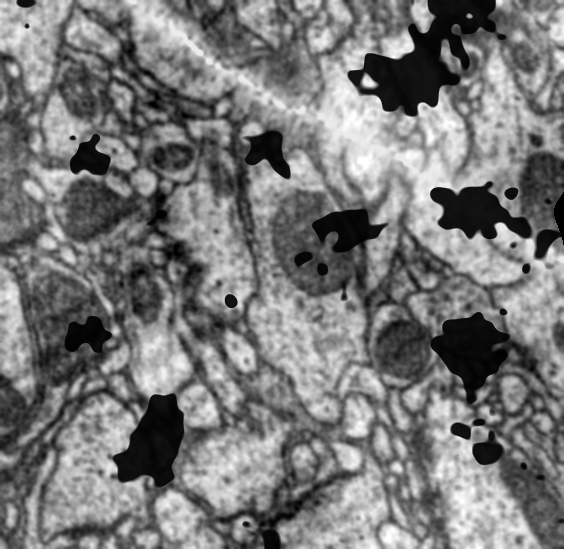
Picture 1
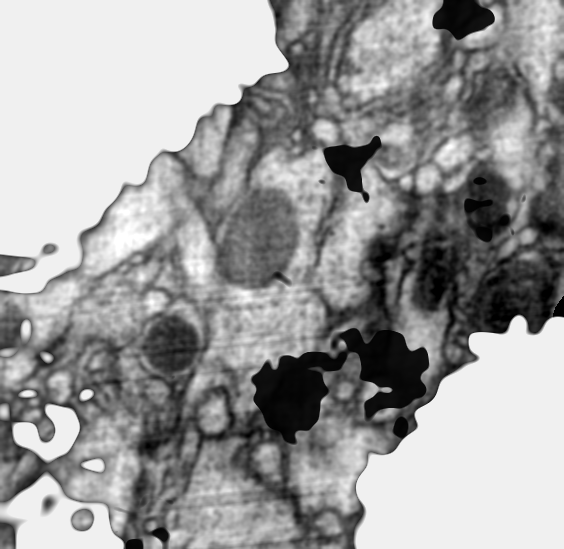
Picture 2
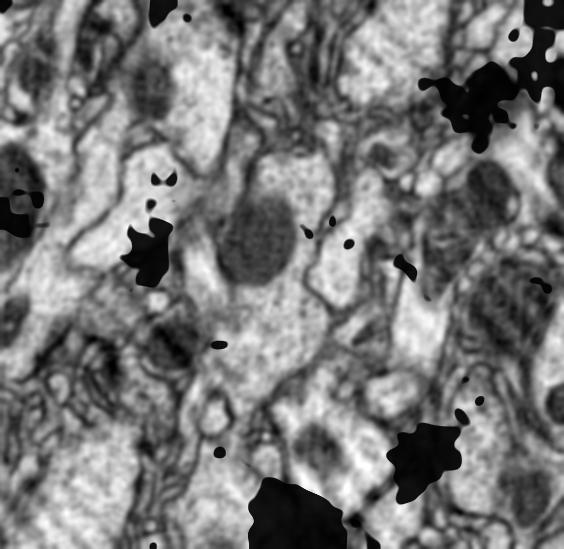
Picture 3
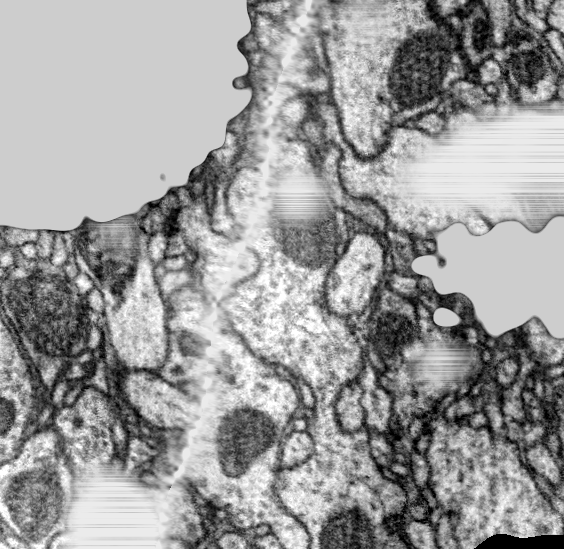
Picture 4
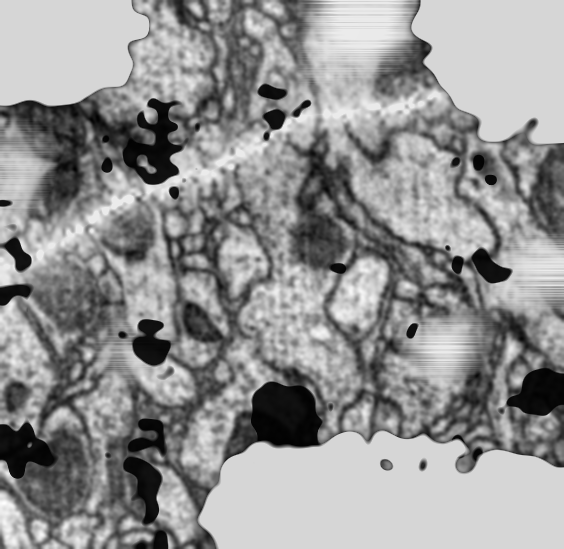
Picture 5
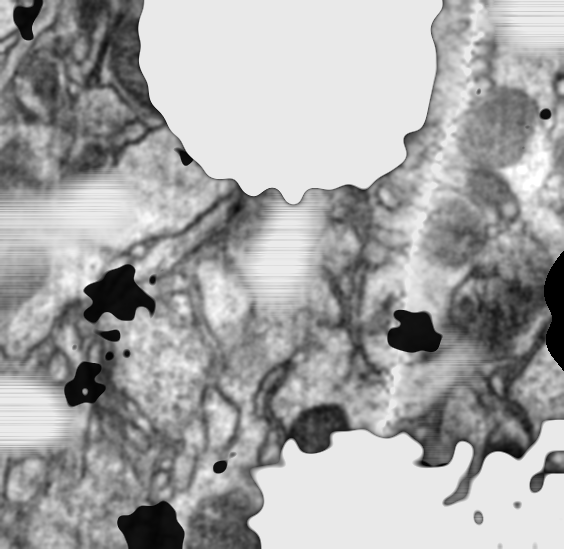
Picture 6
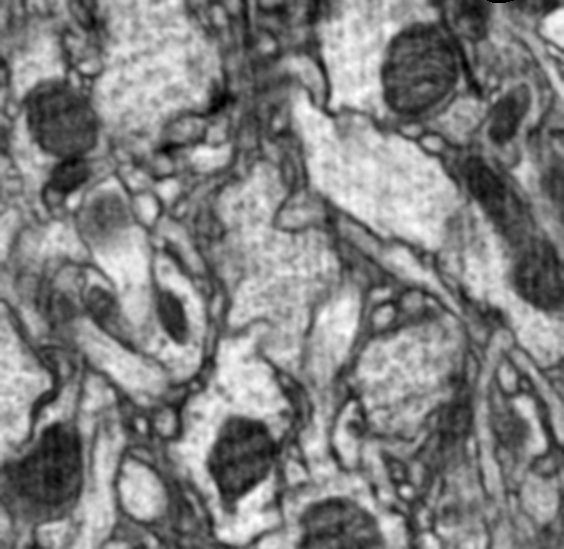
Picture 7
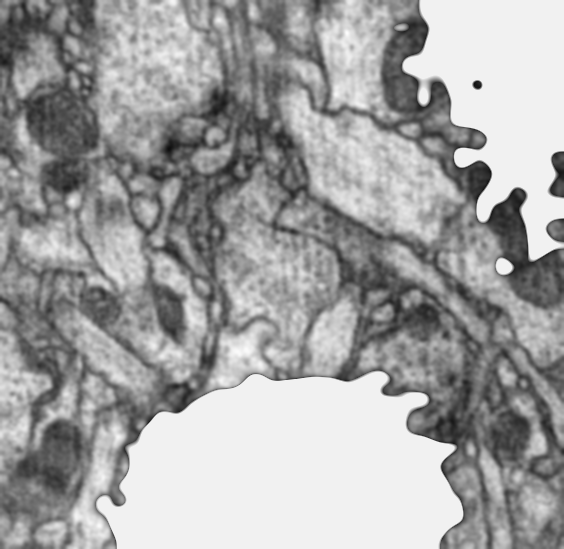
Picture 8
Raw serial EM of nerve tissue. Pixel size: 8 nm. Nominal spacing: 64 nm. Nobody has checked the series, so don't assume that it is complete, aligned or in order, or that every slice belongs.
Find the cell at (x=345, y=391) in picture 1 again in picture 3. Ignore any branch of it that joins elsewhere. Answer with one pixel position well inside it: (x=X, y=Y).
(x=203, y=385)

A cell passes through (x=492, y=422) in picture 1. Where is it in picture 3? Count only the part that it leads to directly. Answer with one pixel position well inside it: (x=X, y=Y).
(x=95, y=415)

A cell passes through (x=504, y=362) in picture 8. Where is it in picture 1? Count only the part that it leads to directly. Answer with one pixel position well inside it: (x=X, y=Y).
(x=514, y=392)

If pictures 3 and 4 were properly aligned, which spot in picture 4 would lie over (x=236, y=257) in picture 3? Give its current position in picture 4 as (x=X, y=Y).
(x=330, y=244)

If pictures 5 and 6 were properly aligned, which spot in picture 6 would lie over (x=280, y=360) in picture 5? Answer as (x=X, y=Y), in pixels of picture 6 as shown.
(x=298, y=353)

